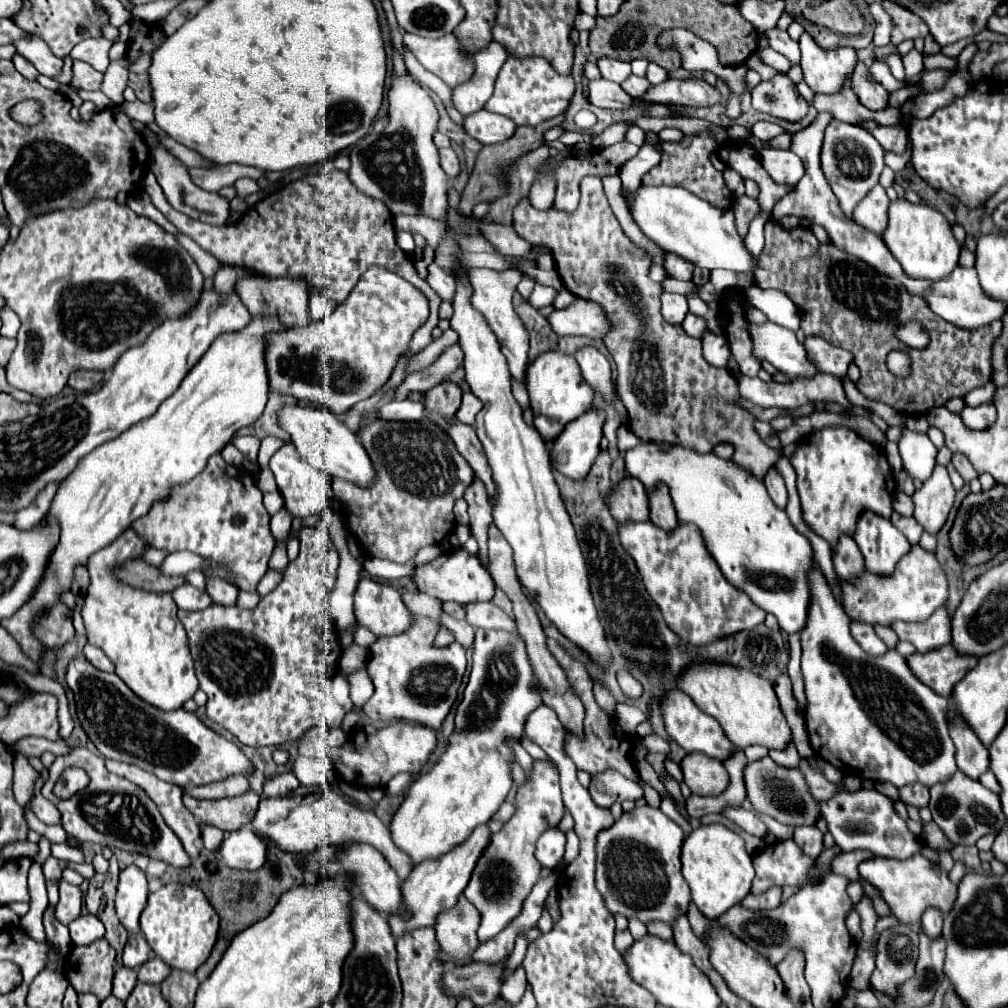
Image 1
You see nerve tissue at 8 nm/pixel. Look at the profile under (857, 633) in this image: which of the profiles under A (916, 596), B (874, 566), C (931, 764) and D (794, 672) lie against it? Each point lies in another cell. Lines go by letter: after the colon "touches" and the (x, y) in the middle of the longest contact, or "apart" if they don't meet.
A: touches (862, 620)
B: apart
C: touches (860, 645)
D: apart

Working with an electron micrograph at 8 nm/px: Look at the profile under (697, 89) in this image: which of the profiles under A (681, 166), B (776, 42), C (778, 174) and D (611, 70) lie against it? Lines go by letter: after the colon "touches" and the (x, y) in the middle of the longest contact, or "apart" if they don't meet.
A: apart
B: apart
C: apart
D: apart

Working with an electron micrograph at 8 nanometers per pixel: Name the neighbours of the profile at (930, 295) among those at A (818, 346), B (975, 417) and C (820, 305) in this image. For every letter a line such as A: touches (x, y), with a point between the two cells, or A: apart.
A: apart
B: apart
C: touches (952, 323)

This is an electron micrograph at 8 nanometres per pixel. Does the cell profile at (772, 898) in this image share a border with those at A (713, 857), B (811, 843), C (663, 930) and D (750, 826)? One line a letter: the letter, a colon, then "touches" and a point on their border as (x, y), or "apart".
A: touches (745, 897)
B: apart
C: apart
D: apart

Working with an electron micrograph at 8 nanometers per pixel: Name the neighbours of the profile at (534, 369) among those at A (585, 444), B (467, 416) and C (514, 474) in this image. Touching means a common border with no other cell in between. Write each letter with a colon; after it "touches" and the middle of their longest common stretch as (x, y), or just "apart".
A: touches (571, 421)
B: apart
C: touches (541, 436)

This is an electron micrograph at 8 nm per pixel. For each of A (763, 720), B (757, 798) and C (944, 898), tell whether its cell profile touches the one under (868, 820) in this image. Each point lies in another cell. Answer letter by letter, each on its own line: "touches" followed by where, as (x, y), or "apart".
A: apart
B: touches (819, 809)
C: touches (896, 858)

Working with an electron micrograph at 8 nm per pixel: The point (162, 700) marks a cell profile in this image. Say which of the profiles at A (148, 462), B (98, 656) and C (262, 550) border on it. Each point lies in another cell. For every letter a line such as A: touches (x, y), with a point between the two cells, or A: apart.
A: touches (106, 545)
B: touches (103, 653)
C: touches (139, 537)

